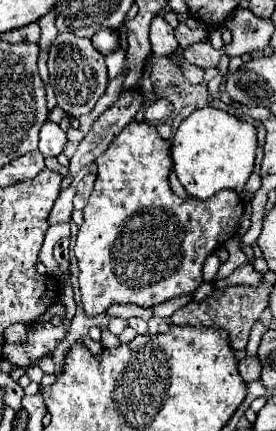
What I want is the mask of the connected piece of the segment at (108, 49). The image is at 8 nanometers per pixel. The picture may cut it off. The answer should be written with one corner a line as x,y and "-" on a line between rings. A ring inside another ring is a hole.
105,27
103,31
97,31
91,37
91,41
103,55
109,55
109,53
113,53
119,47
119,33
115,29
107,29

